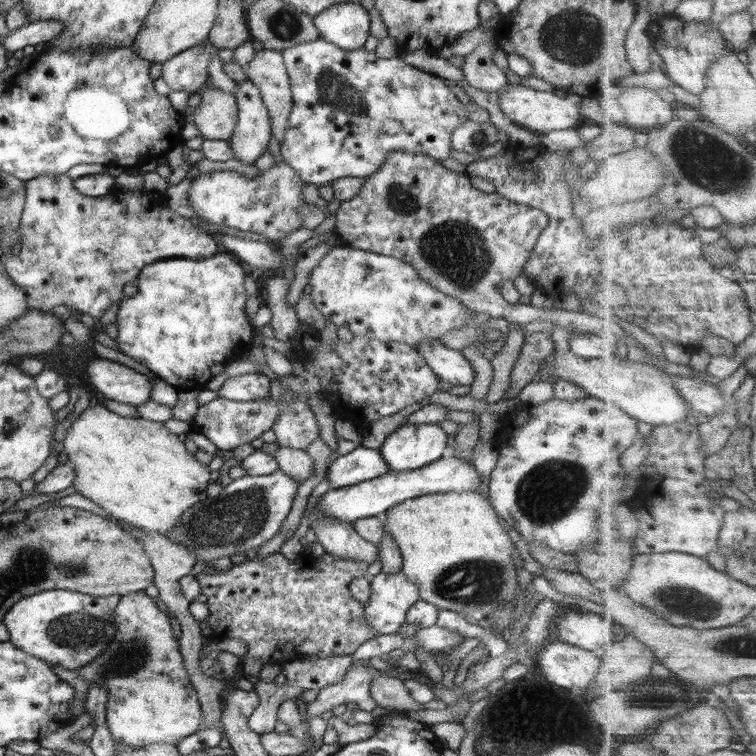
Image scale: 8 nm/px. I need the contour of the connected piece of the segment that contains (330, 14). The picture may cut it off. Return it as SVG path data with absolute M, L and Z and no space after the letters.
M346 2L336 4L324 12L312 16L313 24L316 26L320 38L338 46L341 50L365 49L365 43L370 38L370 16L366 8L360 3Z

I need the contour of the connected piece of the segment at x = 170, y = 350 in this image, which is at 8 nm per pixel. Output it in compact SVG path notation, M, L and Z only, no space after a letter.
M221 249L219 253L216 253L210 258L192 260L183 258L162 259L152 264L146 265L138 275L136 282L138 282L137 293L129 298L122 298L119 302L119 311L117 312L116 324L118 327L118 339L119 351L124 352L134 358L136 362L144 364L148 370L153 372L159 379L165 380L170 386L173 386L178 391L182 390L204 390L205 384L213 377L210 373L210 367L212 364L218 364L218 362L226 364L228 362L237 360L246 351L250 351L253 346L253 337L255 328L250 323L251 319L246 315L244 304L246 304L247 294L244 289L244 280L246 280L248 272L242 265L236 261L236 257L230 253L226 253Z

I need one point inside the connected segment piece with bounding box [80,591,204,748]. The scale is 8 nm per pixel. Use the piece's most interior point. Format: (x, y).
(151, 699)

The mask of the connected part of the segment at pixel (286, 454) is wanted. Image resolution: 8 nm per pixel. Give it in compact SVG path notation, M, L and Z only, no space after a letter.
M280 446L274 452L273 458L280 466L280 470L294 478L298 484L304 484L314 474L314 461L305 450Z

